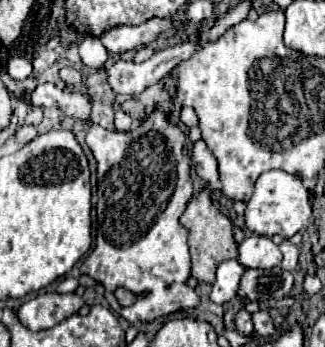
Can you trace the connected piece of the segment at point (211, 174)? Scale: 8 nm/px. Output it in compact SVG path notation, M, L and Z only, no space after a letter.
M198 140L198 142L194 144L192 162L194 162L194 166L196 166L198 176L200 176L204 182L208 182L208 184L212 184L212 186L218 184L218 180L220 180L218 160L214 158L214 154L210 152L210 148L206 146L204 140Z

